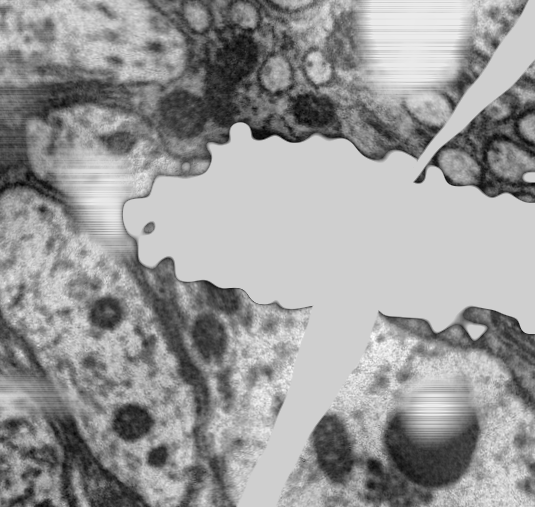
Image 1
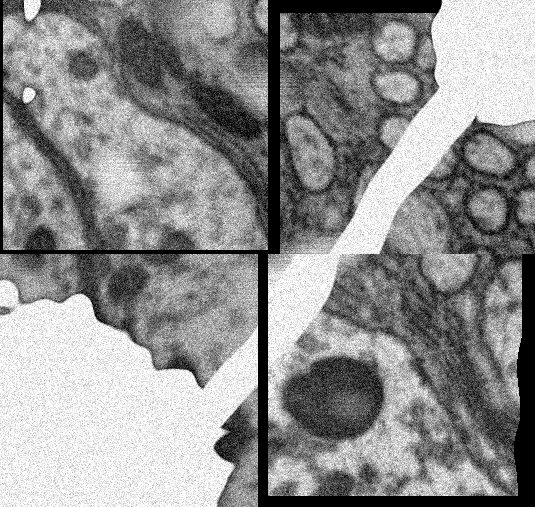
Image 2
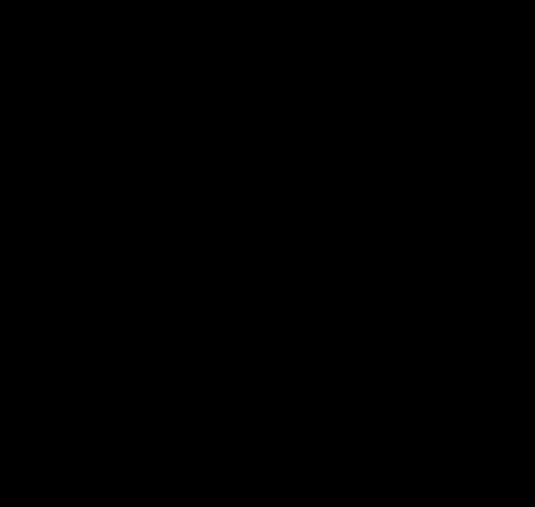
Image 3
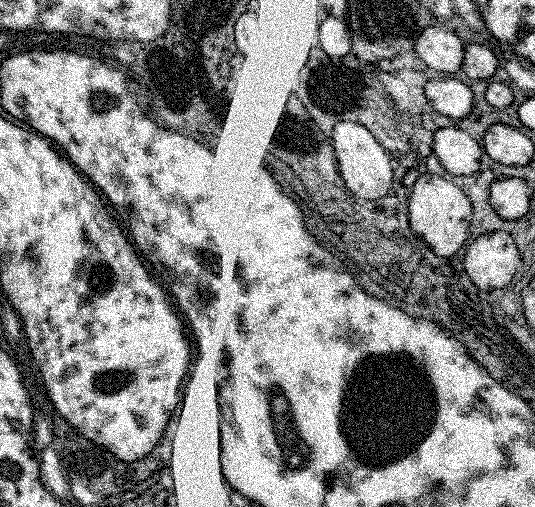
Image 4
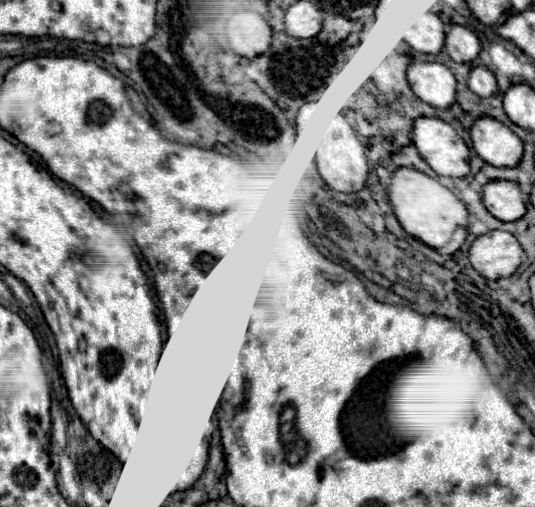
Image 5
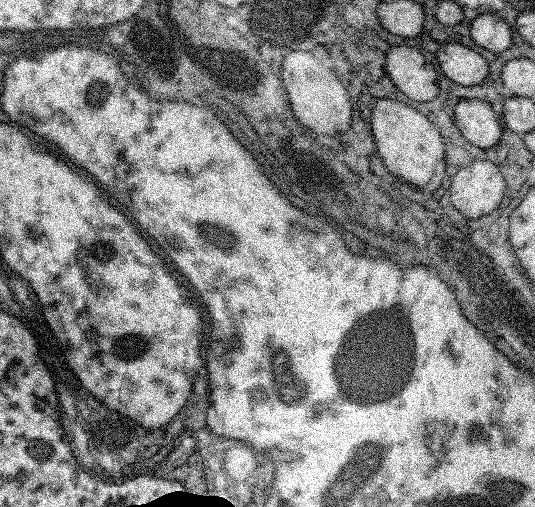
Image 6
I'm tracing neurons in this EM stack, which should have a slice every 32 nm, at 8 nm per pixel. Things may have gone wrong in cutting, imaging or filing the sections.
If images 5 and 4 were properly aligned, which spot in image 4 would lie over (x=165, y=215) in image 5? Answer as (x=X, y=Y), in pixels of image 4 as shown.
(x=151, y=205)

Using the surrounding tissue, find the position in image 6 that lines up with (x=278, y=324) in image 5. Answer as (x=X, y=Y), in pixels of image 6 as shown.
(x=253, y=271)

